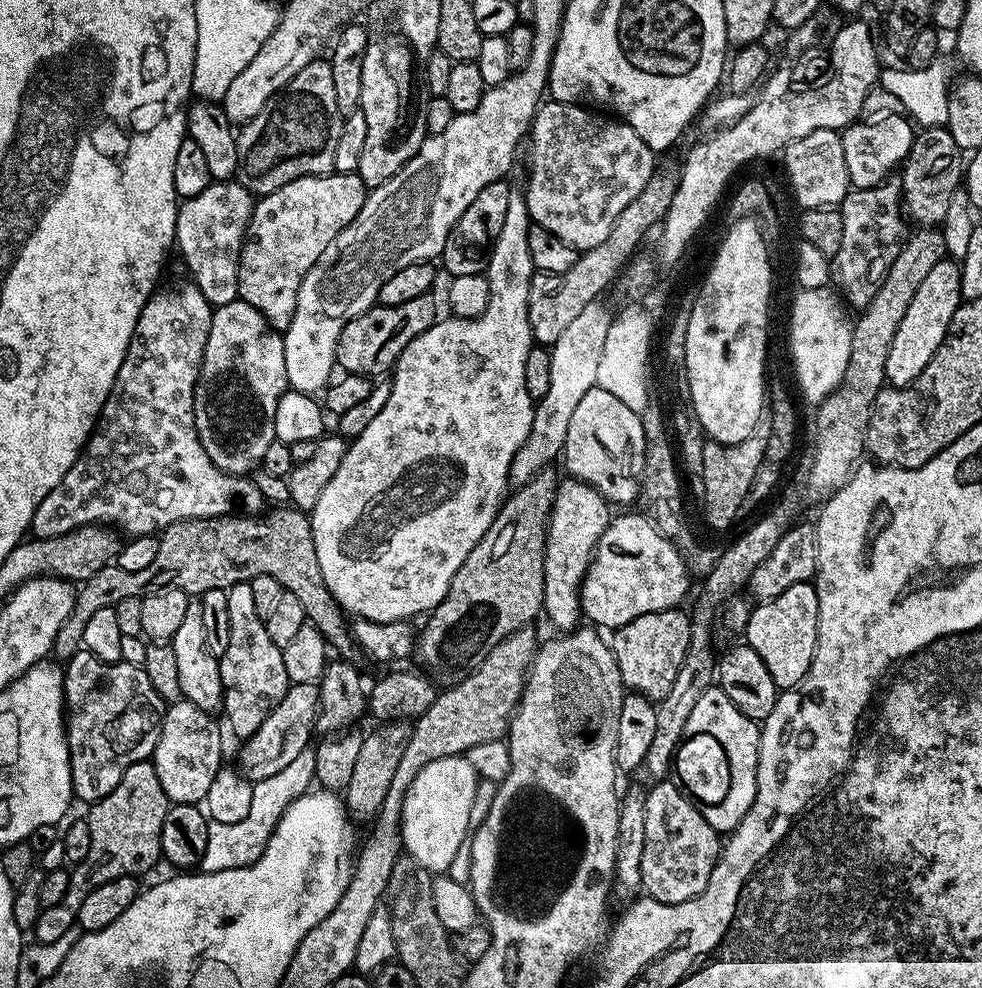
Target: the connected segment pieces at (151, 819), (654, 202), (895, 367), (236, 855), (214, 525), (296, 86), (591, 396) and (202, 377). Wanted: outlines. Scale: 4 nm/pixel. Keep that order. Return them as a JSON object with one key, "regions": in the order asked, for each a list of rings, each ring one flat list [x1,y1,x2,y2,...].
{"regions":[[[151,759,134,762,134,766,130,766,130,770,126,770,126,774,122,774,122,782,118,782,118,786,114,786,114,790,110,790,110,794,106,794,106,798,97,800,87,809,86,819,90,826,90,850,86,853,86,858,82,858,82,862,69,871,70,886,66,886,66,895,62,898,62,902,49,908,41,908,40,917,34,929,35,943,54,942,61,934,66,934,66,930,73,928,76,924,76,915,86,894,90,894,90,890,98,890,98,886,102,886,102,882,110,882,114,878,123,876,140,878,143,877,143,872,148,872,156,863,161,863,162,822,166,822,169,807,170,801,166,790,162,790,162,782,158,782,156,765,152,763]],[[663,170,657,171,646,182,642,194,618,214,614,222,614,230,606,238,606,242,598,242,598,246,580,252,578,262,570,266,563,274,546,274,533,271,530,282,530,298,528,299,528,313,530,314,530,330,532,339,537,345,551,346,558,342,562,330,586,310,586,306,597,303,600,295,607,290,612,279,621,273,621,270,633,257,632,251,640,244,640,239,663,221,664,215,670,210,670,202,676,193,677,177]],[[942,259,938,266,934,266,934,270,930,270,930,274,926,274,926,279,914,293,902,322,898,322,898,330,894,330,894,342,890,342,890,354,886,354,884,367,884,379,891,387,905,388,916,381,922,370,926,370,938,346,942,346,944,335,948,333,948,327,954,318,954,310,958,310,960,303,960,265,954,259]],[[306,747,281,772,268,778,264,783,257,783,254,786,248,817,236,824,209,821,206,854,201,860,201,869,205,872,217,872,218,870,238,869,255,862,261,856,264,846,268,844,277,822,280,821,281,814,296,798,311,789,316,777,314,770,316,762,315,749]],[[276,506,272,510,272,513,269,511,261,516,233,514,171,524,159,533,158,554,154,562,146,566,146,570,131,572,117,568,115,563,108,563,102,570,98,570,98,574,79,585,74,610,70,618,62,622,62,630,58,630,52,643,51,655,57,656,57,661,67,662,75,652,81,651,84,642,82,630,86,630,86,622,90,622,98,610,115,608,118,602,122,602,122,598,141,597,156,588,177,588,189,594,219,588,227,590,236,584,247,584,259,576,269,576,278,581,285,592,298,597,298,602,302,602,305,621,313,624,324,635,325,645,339,659,357,666,363,665,365,654,356,645,343,609,328,593,322,578,311,519,295,506]],[[317,58,312,63,302,66,302,70,298,70,298,74,294,74,292,81,287,84,281,92,274,94,266,102,266,106,262,106,262,110,258,110,258,114,249,124,243,125,236,132,236,145,238,146,238,183,243,186,247,192,255,194,257,197,269,196,274,190,278,190,282,186,286,186,286,182,294,182,303,176,326,176,334,169,334,150,338,150,338,138,342,134,342,126,344,125,344,117,340,115,338,110,338,98,334,95,334,74,332,73,331,63,327,59]],[[600,387,586,390,570,417,570,430,562,453,569,477,589,484,604,495,609,505,637,503,644,464,644,438,641,413,630,410]],[[238,298,219,305,212,314,210,338,206,338,206,350,202,354,202,366,194,390,198,438,202,442,202,450,210,454,210,462,214,462,218,470,229,472,231,476,247,477,263,465,270,442,277,439,274,434,274,410,278,410,278,398,287,391,283,335,272,328,268,319,254,310,250,302]]]}

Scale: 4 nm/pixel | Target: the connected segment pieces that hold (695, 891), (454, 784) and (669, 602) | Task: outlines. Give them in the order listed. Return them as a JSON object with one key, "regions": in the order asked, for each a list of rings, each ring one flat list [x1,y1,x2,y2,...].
{"regions":[[[656,782,647,789,648,797,646,798,646,842,642,846,642,870,640,871,640,883,643,891,649,897,656,899,658,902,680,904,688,899,694,899,700,896,702,890,706,890,706,886,710,882,710,874,714,870,717,860,720,858,722,851,722,836,714,830,714,826,710,826,710,822,706,822,706,818,702,818,702,814,692,805,692,801,684,795,683,791,675,783,672,782]],[[467,755,447,756,422,766,404,799,400,815,400,839,407,855,433,874,447,873,458,846,470,836,472,807,478,777]],[[636,512,630,513,629,516,620,516,617,520,616,517,609,519,608,529,600,535,588,573,580,587,580,611,587,619,589,616,593,620,593,625,601,629,615,630,626,626,626,622,642,614,661,612,683,605,684,595,688,592,690,573,678,554,676,545,666,539,647,516]]]}

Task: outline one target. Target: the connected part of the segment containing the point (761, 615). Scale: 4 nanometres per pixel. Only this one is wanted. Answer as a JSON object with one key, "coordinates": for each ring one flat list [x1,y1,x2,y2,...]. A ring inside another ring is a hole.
{"coordinates":[[815,583,790,586,790,590,782,590,778,598,757,603,748,613,746,642,766,662,766,670,770,670,770,678,774,678,777,689,792,688,810,670,810,662,816,657,816,639,818,638,818,594]]}

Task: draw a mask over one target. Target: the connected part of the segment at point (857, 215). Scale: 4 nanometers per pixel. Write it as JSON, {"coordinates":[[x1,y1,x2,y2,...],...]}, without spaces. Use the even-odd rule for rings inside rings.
{"coordinates":[[889,178,873,188,849,191,838,206,842,214,842,246,830,257,830,280,835,291,853,309,862,310,878,294,894,258,904,245,906,213,902,207,902,189,899,179]]}

